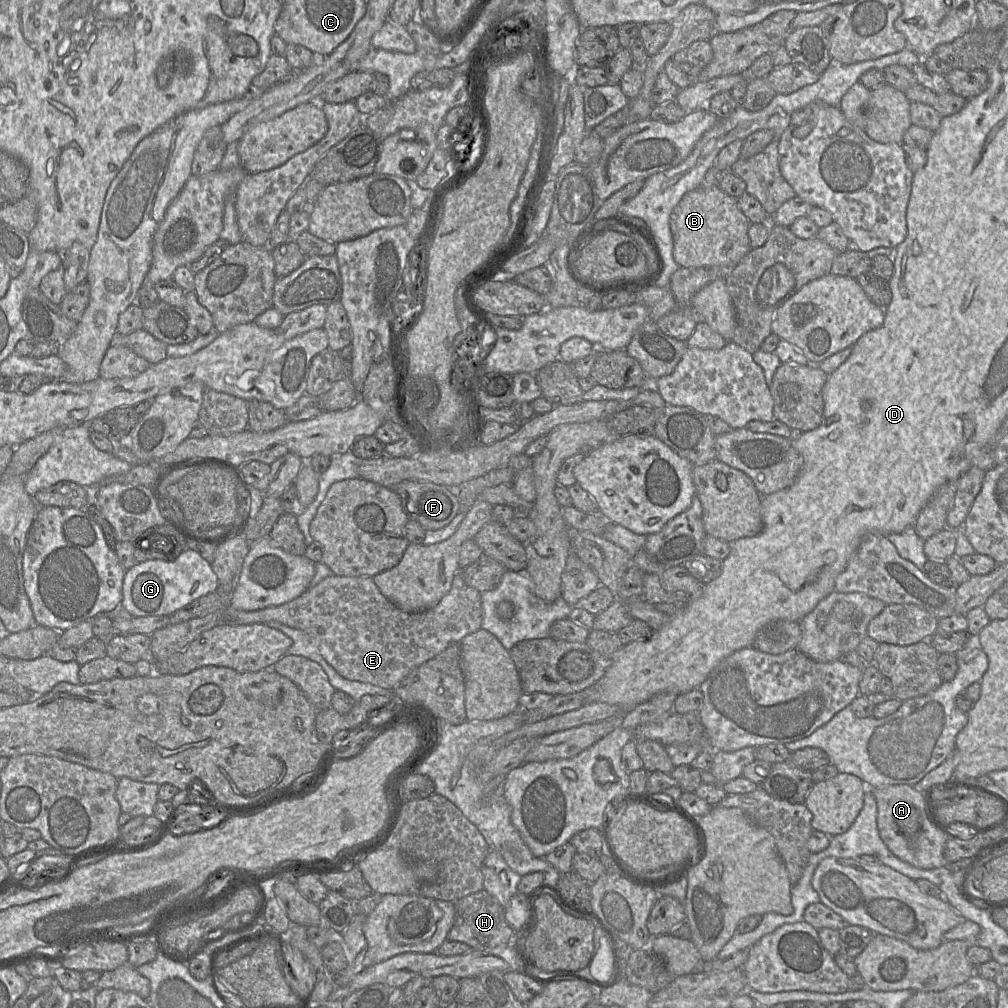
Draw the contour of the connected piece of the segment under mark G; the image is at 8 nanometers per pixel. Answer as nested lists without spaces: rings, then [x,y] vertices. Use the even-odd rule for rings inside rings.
[[[186,549],[174,561],[149,560],[128,569],[122,587],[121,608],[132,617],[170,616],[175,611],[219,588],[219,580],[208,562],[197,551]]]

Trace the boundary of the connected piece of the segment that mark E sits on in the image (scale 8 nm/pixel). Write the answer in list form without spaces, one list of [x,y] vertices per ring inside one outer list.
[[[460,571],[454,576],[451,589],[433,608],[415,613],[398,609],[379,591],[369,576],[331,575],[310,587],[297,598],[275,607],[256,611],[237,610],[231,607],[220,613],[218,625],[265,624],[276,621],[311,636],[321,656],[343,678],[370,683],[385,689],[394,687],[415,668],[443,652],[449,645],[459,643],[467,635],[481,629],[483,617],[481,593],[468,586]]]

